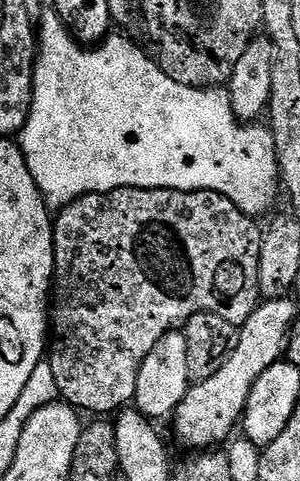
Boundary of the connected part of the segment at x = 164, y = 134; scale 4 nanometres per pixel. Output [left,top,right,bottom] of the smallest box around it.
[19,17,279,217]

